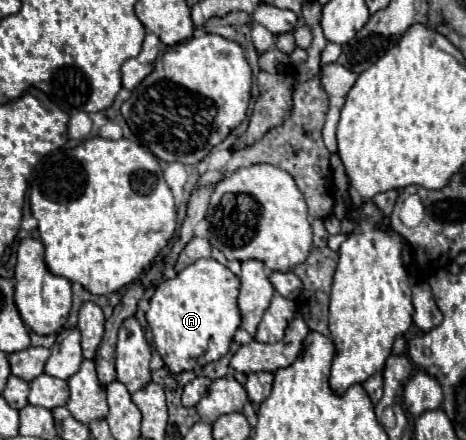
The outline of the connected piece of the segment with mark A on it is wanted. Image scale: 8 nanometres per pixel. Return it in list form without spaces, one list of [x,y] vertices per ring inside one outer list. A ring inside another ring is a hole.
[[[212,258],[196,260],[178,272],[176,278],[162,280],[156,286],[146,321],[153,335],[152,345],[172,374],[194,370],[196,364],[204,366],[226,356],[234,332],[240,326],[240,310],[236,304],[238,288],[240,280]]]

